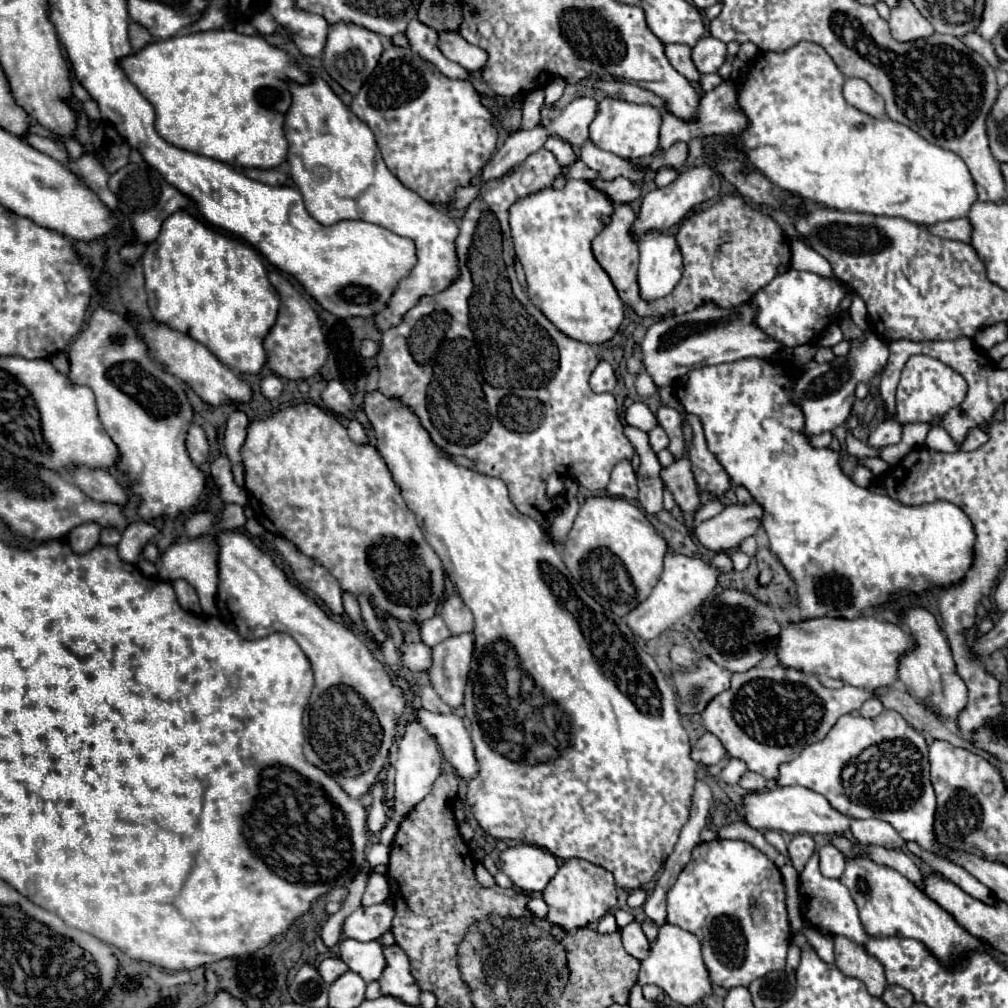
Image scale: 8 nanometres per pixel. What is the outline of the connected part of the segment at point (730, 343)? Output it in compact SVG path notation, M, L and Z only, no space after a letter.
M750 303L738 305L738 309L718 309L716 305L704 305L702 309L694 309L694 313L684 313L682 317L664 317L650 325L644 341L640 343L642 365L646 373L654 379L656 387L670 387L674 379L686 375L692 369L732 363L738 359L750 357L770 357L778 351L796 357L798 361L810 361L820 345L800 345L798 349L778 349L766 333L758 333L754 325L750 325L750 317L754 317L754 309Z

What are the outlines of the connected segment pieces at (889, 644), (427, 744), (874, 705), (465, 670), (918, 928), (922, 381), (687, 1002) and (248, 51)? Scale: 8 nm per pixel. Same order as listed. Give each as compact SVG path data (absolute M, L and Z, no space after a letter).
M858 617L854 621L818 619L790 623L774 641L774 653L780 657L782 667L794 667L814 675L828 675L854 687L876 691L888 687L898 679L900 657L914 647L910 633L900 625L878 621L874 617Z
M412 721L412 723L406 725L406 731L404 731L400 743L398 743L398 759L394 763L394 769L396 769L396 779L394 779L396 805L392 807L390 821L380 831L380 843L382 845L390 845L392 843L402 819L430 793L432 783L438 779L438 775L442 771L442 753L438 749L438 743L434 741L434 737L420 723Z
M872 697L872 699L868 699L864 705L862 705L862 709L860 709L860 715L862 717L876 717L878 713L882 713L882 703L876 699L876 697Z
M474 633L452 635L434 647L434 653L432 653L434 665L430 667L428 675L430 675L432 687L436 689L440 699L444 703L448 703L452 709L458 709L464 701L464 687L466 687L466 679L470 672L472 651L474 651Z
M852 857L846 861L846 869L840 881L854 897L860 919L870 935L914 937L922 941L932 953L938 953L938 957L958 957L958 953L962 953L962 949L966 949L966 945L974 941L974 937L966 933L966 929L960 927L952 915L948 915L938 903L926 897L918 887L914 887L892 867L878 865L866 857Z
M922 355L910 357L910 361L906 363L906 367L902 371L902 379L898 385L896 409L894 409L894 413L886 413L886 419L894 419L902 427L910 425L910 423L926 423L928 419L936 417L938 413L940 415L948 413L950 407L960 405L966 397L966 391L968 391L966 381L958 373L952 373L952 369L948 365L944 365L942 361L932 359L932 357L922 357Z
M666 923L660 929L658 939L652 943L650 957L640 963L638 985L646 985L646 983L658 985L672 1001L676 1001L682 1007L692 1007L704 997L712 995L712 981L698 949L698 937L686 933L684 929L678 929L676 925Z
M210 31L210 33L176 35L176 37L170 37L166 41L152 41L150 45L146 45L146 49L142 49L142 53L134 53L134 55L122 59L120 65L126 71L128 79L138 87L138 91L154 105L154 111L156 111L156 129L158 129L160 137L164 141L168 141L170 145L174 145L178 149L184 149L184 151L190 151L190 153L196 153L196 155L212 157L216 161L228 163L228 165L238 167L238 169L250 169L250 167L256 167L256 169L274 169L274 167L278 167L280 163L286 161L288 141L284 137L284 117L286 117L286 113L290 109L290 95L292 95L290 93L290 83L306 85L306 83L310 83L310 75L298 65L296 59L292 59L286 51L282 51L278 47L272 47L262 35L248 37L248 35L242 35L242 33L236 33L236 31Z

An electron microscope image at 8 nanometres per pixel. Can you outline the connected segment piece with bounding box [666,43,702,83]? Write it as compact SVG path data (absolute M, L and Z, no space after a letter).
M670 43L666 45L666 57L672 63L672 67L682 73L688 81L698 83L700 81L700 71L696 69L694 61L692 61L692 49L688 45L678 45L678 43Z

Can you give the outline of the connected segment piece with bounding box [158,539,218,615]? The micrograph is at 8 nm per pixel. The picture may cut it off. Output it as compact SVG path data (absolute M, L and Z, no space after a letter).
M194 539L172 545L162 555L162 567L158 571L158 577L170 583L174 583L176 579L188 581L200 597L202 613L218 613L214 603L218 587L218 581L214 581L214 553L210 553L206 545L198 545L198 541Z

